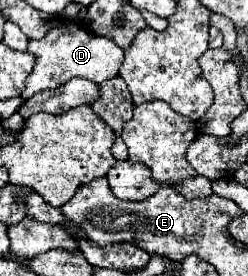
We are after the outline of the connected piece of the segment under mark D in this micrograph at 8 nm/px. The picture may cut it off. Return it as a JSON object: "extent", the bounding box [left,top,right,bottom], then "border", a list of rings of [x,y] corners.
{"extent":[21,19,123,99],"border":[[[67,19],[59,21],[51,31],[47,31],[43,39],[29,41],[27,51],[35,55],[35,67],[25,81],[25,89],[21,93],[23,99],[29,99],[31,95],[45,89],[55,89],[73,77],[83,77],[93,83],[101,83],[105,79],[115,77],[123,63],[123,49],[117,47],[111,39],[93,35],[85,31],[79,23]]]}

